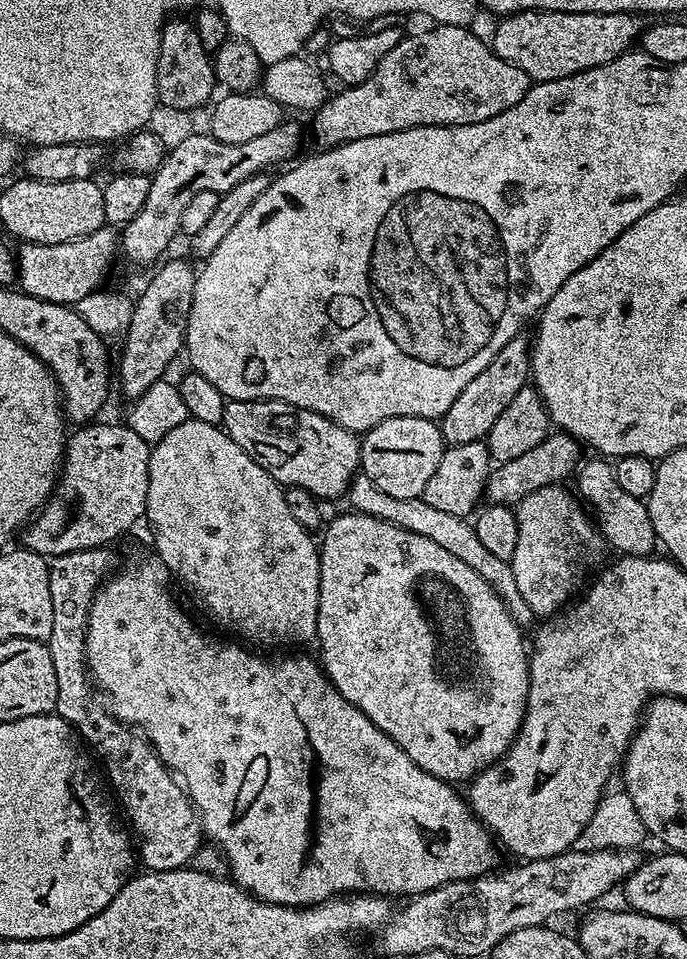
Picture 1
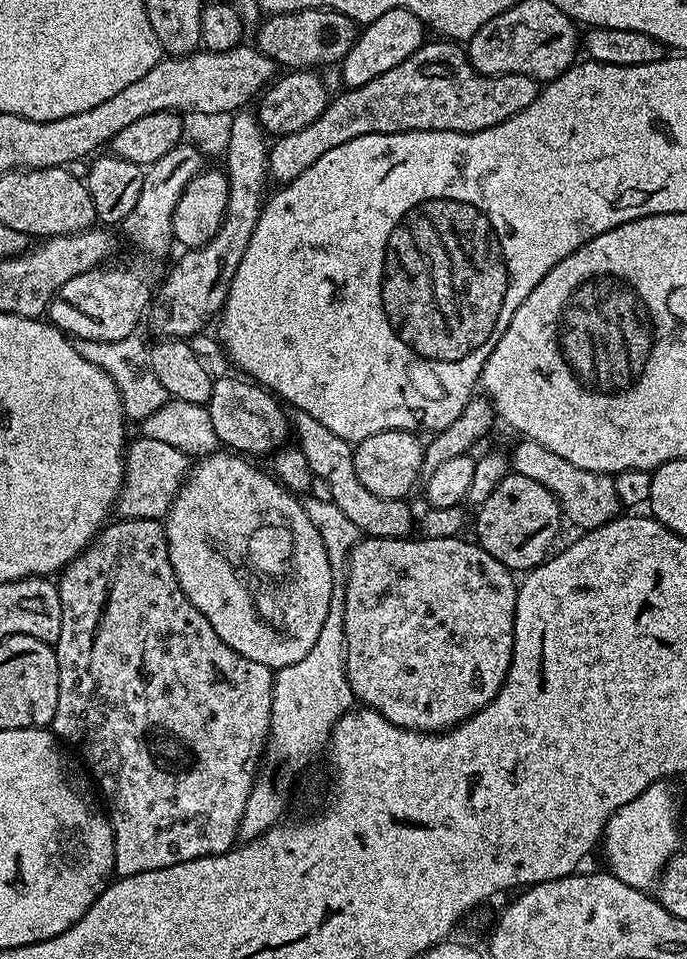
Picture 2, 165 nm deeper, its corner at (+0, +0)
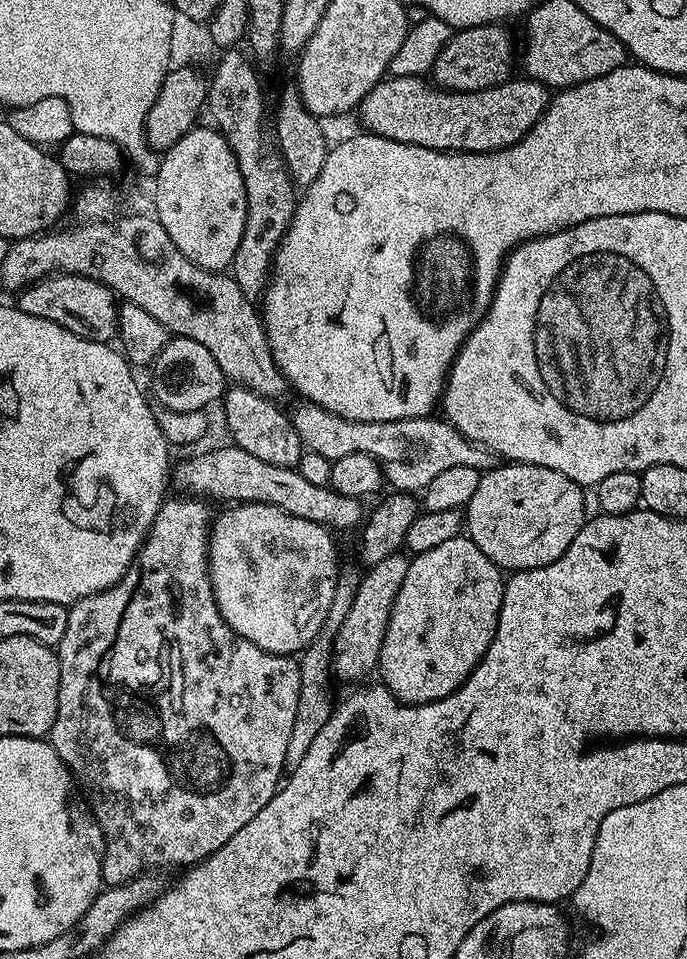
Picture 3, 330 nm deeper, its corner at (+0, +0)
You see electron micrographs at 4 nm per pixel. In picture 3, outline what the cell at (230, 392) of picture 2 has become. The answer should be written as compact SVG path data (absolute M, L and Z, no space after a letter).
M172 336L166 342L166 346L156 359L150 365L152 371L152 392L156 395L155 403L160 406L167 405L168 400L168 368L172 368L172 400L171 407L181 411L189 412L195 408L204 410L221 399L226 391L226 377L218 366L218 362L214 362L214 354L210 354L210 350L206 350L206 346L202 346L202 342L194 342L194 338L186 338L185 336Z

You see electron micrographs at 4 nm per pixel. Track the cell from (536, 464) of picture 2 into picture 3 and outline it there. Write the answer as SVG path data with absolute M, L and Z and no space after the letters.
M300 402L296 409L291 409L290 415L294 430L298 430L298 438L307 451L322 454L322 458L331 461L346 458L346 454L370 454L370 458L379 462L380 469L384 472L385 481L389 485L393 484L391 487L398 492L423 493L424 488L430 486L430 482L434 482L434 478L438 478L438 474L442 474L442 470L450 470L454 466L470 466L487 470L497 467L498 464L496 453L482 444L468 440L453 424L443 418L419 416L394 422L358 422L357 420L347 420L322 406L307 402Z

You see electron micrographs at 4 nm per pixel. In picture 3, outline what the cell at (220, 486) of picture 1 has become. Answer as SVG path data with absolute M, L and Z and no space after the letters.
M236 502L225 508L228 509L217 520L215 517L211 521L208 534L208 573L212 579L212 589L222 618L236 631L237 636L254 642L262 650L273 652L276 656L292 656L303 653L304 649L317 636L321 635L323 628L320 627L325 627L328 624L328 611L336 597L336 578L340 575L342 568L341 565L336 565L336 544L332 541L333 533L320 524L310 522L306 518L298 518L273 504L241 504Z

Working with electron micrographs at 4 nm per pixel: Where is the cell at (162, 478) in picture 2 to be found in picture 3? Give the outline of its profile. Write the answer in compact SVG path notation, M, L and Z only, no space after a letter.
M235 446L228 448L216 448L213 452L200 452L189 460L184 460L180 465L173 467L170 472L170 484L177 493L187 494L197 498L212 500L228 500L224 502L239 502L241 504L273 504L298 518L306 518L310 522L320 524L323 528L337 530L336 528L359 529L366 519L365 501L358 496L338 494L331 486L323 488L306 482L302 474L296 468L283 468L282 466L270 466L270 462L262 462L254 458L254 454L246 454L246 450Z

